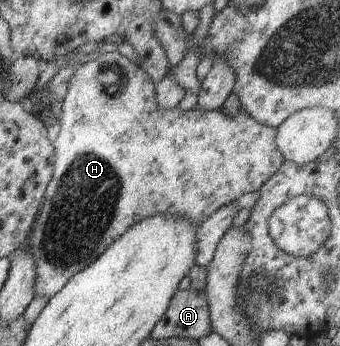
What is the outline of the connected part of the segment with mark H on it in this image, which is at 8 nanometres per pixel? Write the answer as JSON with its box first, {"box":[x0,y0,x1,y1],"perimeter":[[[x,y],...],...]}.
{"box":[27,51,283,298],"perimeter":[[[119,51],[110,53],[101,53],[97,58],[87,61],[76,68],[75,73],[70,78],[65,98],[59,107],[59,135],[52,142],[55,150],[53,178],[45,189],[40,211],[36,214],[36,219],[30,232],[29,246],[27,252],[33,256],[36,264],[37,280],[35,280],[35,294],[41,298],[51,298],[55,296],[67,284],[67,281],[81,272],[83,268],[87,268],[91,262],[95,262],[121,234],[127,232],[127,228],[131,228],[133,224],[153,216],[153,214],[175,214],[181,218],[191,220],[195,226],[209,218],[213,212],[222,206],[227,206],[231,202],[235,202],[237,198],[241,198],[244,194],[258,192],[258,190],[275,174],[279,167],[283,164],[283,156],[279,152],[275,144],[277,129],[265,126],[261,122],[253,120],[243,108],[235,114],[235,116],[227,116],[219,110],[201,110],[195,108],[193,110],[184,111],[179,107],[171,110],[161,110],[157,104],[156,88],[147,72],[145,72],[137,62],[121,55]]]}

